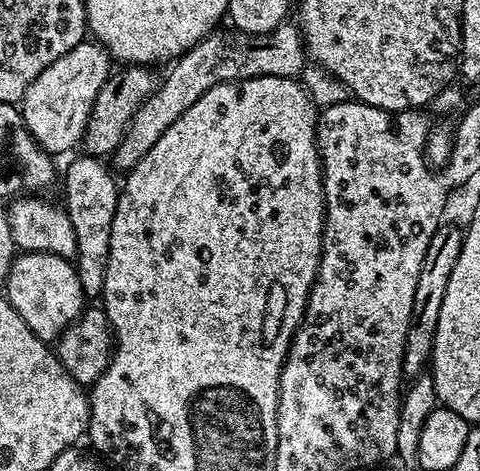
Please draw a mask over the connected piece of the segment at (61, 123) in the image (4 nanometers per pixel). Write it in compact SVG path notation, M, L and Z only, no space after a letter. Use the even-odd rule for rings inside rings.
M85 42L74 46L74 50L62 54L58 62L50 62L50 66L46 66L46 70L42 70L38 78L34 78L32 85L24 92L22 113L30 134L44 151L49 154L68 152L75 144L77 147L83 141L88 119L92 116L94 100L98 98L98 90L102 90L113 68L114 64L108 55L107 48L95 42Z

